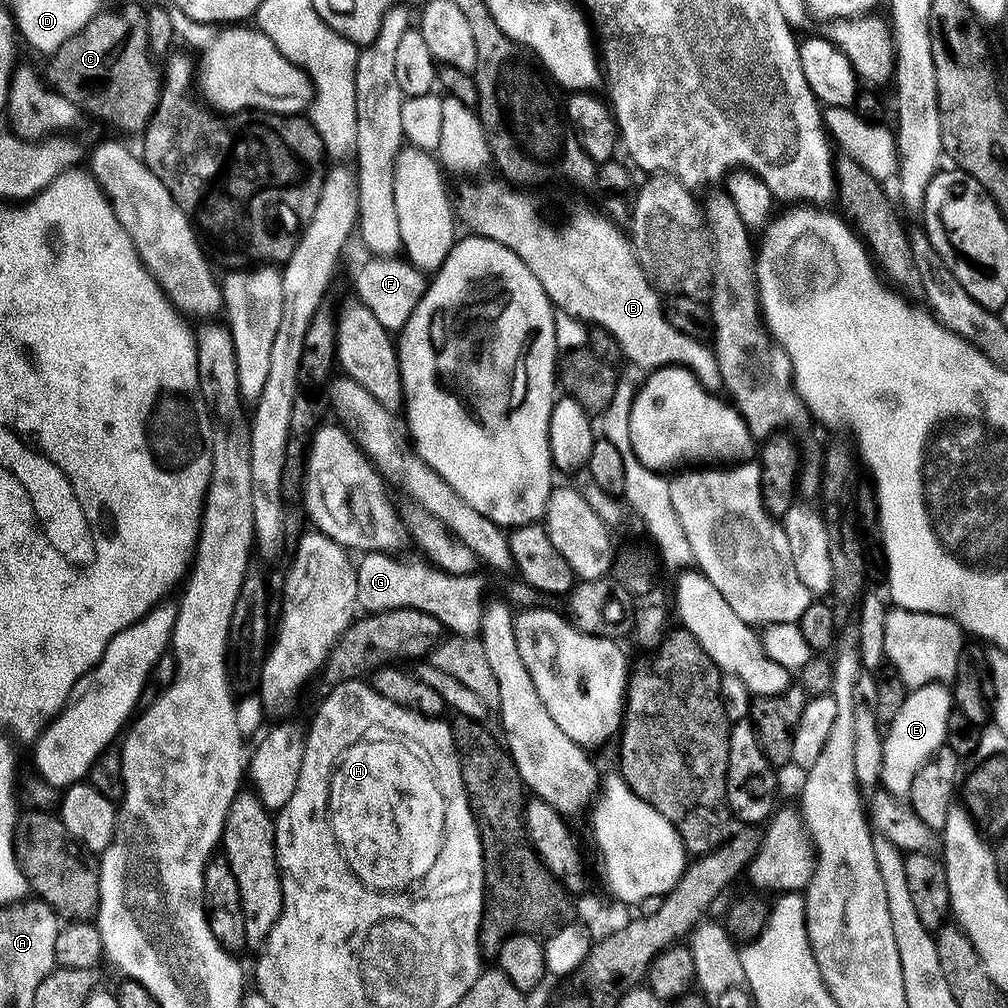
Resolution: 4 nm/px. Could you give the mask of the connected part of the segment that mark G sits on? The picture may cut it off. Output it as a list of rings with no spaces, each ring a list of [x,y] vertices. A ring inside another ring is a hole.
[[[366,552],[356,564],[356,603],[365,613],[382,612],[385,608],[413,608],[430,613],[444,625],[449,633],[457,636],[476,636],[484,617],[484,582],[479,573],[450,576],[446,572],[424,563],[421,559],[399,560],[401,557],[387,552]]]

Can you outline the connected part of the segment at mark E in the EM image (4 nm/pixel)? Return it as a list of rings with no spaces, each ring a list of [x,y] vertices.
[[[947,683],[913,688],[905,695],[902,710],[898,710],[894,722],[887,725],[884,732],[880,784],[885,791],[897,798],[907,797],[911,793],[914,774],[918,774],[921,766],[937,750],[945,747],[946,726],[953,711],[954,701]]]

